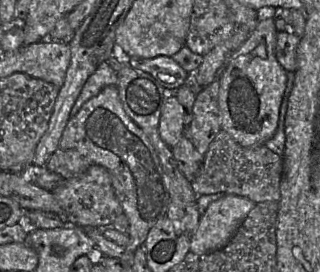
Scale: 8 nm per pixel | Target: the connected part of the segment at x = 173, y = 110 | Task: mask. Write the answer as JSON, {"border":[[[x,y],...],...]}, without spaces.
{"border":[[[176,96],[164,99],[158,129],[162,140],[171,148],[184,136],[184,110]]]}

